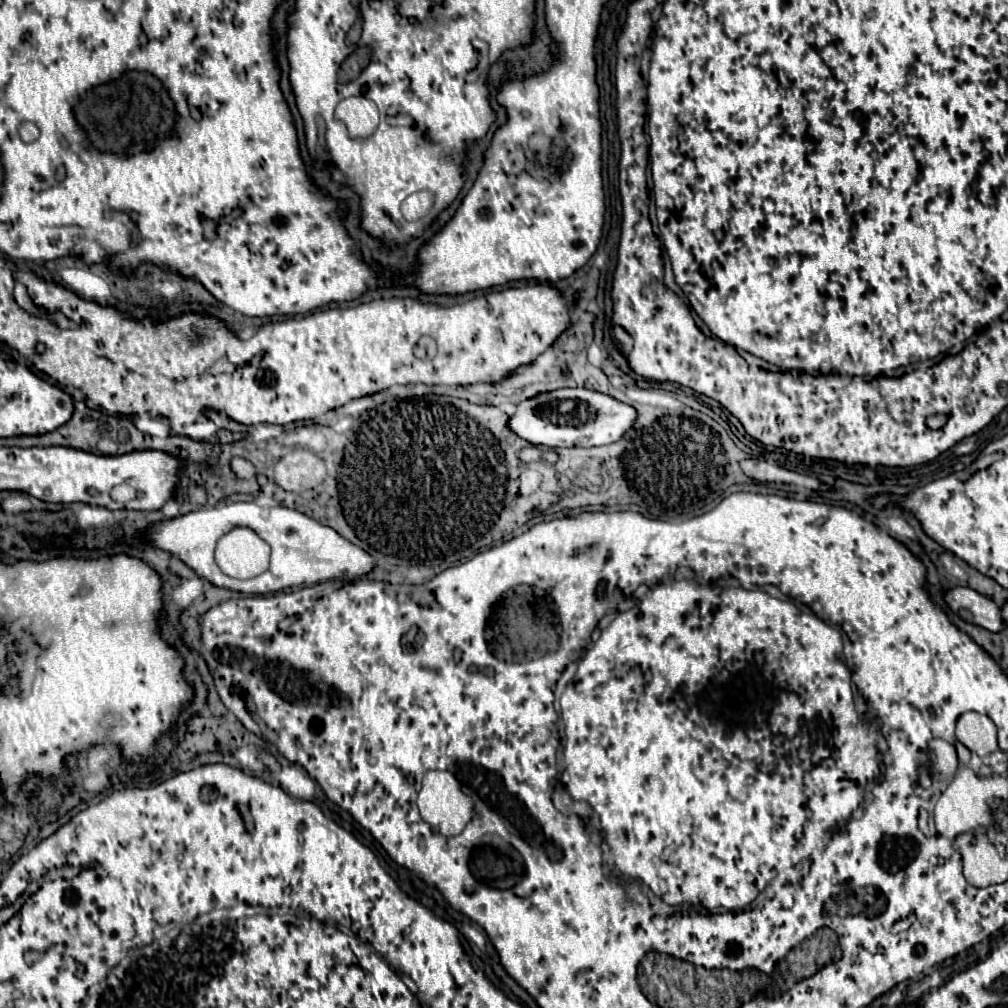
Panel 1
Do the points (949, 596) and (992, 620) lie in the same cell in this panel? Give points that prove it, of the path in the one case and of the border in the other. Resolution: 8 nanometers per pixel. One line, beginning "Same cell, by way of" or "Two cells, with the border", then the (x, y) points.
Same cell, by way of (987, 606)

